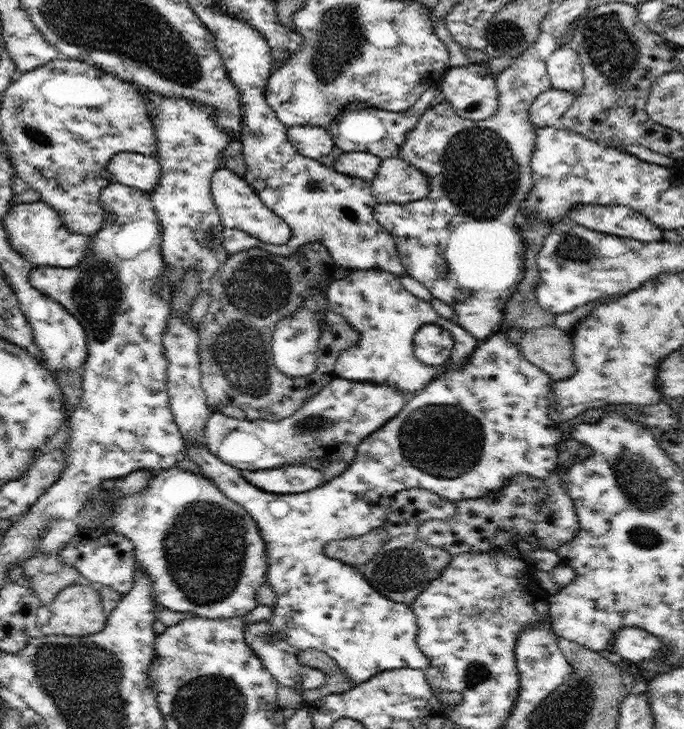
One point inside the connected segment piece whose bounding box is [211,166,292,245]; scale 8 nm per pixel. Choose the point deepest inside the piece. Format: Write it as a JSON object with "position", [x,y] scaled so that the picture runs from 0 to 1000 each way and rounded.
{"position":[348,281]}

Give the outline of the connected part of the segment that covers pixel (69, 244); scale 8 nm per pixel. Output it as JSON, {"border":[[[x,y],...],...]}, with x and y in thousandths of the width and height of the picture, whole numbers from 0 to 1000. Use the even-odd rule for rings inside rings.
{"border":[[[60,276],[47,280],[20,278],[6,296],[4,309],[15,325],[12,333],[50,366],[105,368],[129,351],[137,329],[135,325],[99,316],[82,288],[73,287],[73,283]]]}

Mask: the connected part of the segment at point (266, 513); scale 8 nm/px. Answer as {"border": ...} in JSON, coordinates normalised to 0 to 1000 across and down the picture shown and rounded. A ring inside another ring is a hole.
{"border":[[[762,450],[730,453],[711,466],[702,466],[683,497],[645,508],[617,535],[596,543],[591,560],[576,573],[532,601],[523,610],[518,632],[500,650],[450,675],[404,678],[380,672],[365,664],[344,639],[308,623],[300,610],[272,608],[273,628],[284,631],[292,645],[313,658],[322,675],[348,689],[382,727],[393,771],[389,800],[404,812],[406,823],[398,830],[401,845],[361,859],[357,872],[363,886],[409,941],[425,942],[439,951],[468,944],[480,936],[471,919],[436,908],[436,896],[447,889],[468,892],[488,904],[497,922],[512,929],[518,941],[564,919],[626,918],[629,905],[613,890],[613,859],[601,830],[573,826],[556,815],[518,776],[482,765],[475,759],[475,746],[494,738],[525,737],[558,723],[567,711],[569,689],[585,672],[620,669],[668,689],[706,682],[713,674],[738,668],[749,654],[759,650],[797,657],[813,645],[819,636],[814,609],[825,605],[822,591],[816,588],[819,582],[803,572],[808,521],[760,483],[765,455]],[[399,867],[412,867],[415,875],[405,879]]]}

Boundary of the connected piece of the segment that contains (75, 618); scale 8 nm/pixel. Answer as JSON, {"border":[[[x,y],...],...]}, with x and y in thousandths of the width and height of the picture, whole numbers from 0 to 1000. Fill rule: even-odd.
{"border":[[[126,797],[104,801],[89,809],[72,830],[76,844],[69,866],[107,874],[140,870],[155,859],[156,845],[161,845],[178,819],[162,804],[139,804]]]}

